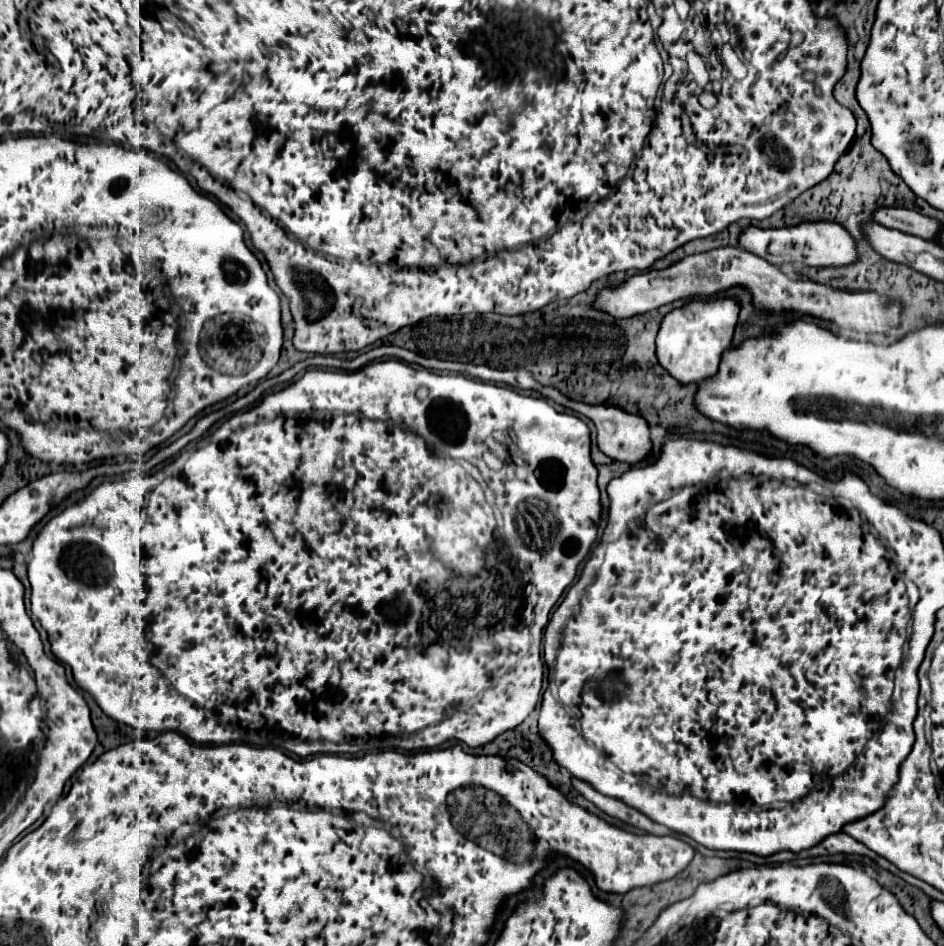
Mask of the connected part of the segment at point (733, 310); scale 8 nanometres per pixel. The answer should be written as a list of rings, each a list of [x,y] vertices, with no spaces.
[[[707,299],[707,301],[693,301],[689,305],[693,313],[691,319],[685,315],[675,315],[675,309],[665,315],[659,335],[657,335],[657,359],[661,367],[669,371],[679,383],[697,383],[709,379],[717,373],[723,353],[729,349],[733,331],[737,325],[739,305],[735,299]]]

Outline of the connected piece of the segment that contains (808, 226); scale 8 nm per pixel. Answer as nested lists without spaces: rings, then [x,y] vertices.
[[[807,221],[795,227],[783,229],[759,229],[749,227],[741,233],[739,245],[751,253],[763,257],[773,265],[781,263],[805,263],[809,267],[847,267],[859,259],[857,243],[851,233],[835,221]]]

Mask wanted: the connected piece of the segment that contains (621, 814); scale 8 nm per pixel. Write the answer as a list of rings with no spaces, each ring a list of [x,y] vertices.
[[[573,779],[573,787],[575,787],[587,801],[591,801],[599,811],[603,811],[603,813],[607,813],[607,815],[611,815],[611,817],[615,817],[615,819],[619,819],[619,821],[623,821],[623,823],[627,823],[627,825],[633,825],[633,827],[637,827],[637,829],[643,829],[643,831],[649,833],[649,835],[659,835],[659,837],[669,835],[669,831],[667,831],[663,825],[659,825],[659,823],[651,821],[649,817],[645,817],[643,813],[639,813],[639,811],[635,811],[635,809],[623,805],[619,799],[611,799],[611,797],[601,795],[599,791],[591,789],[585,781]]]

